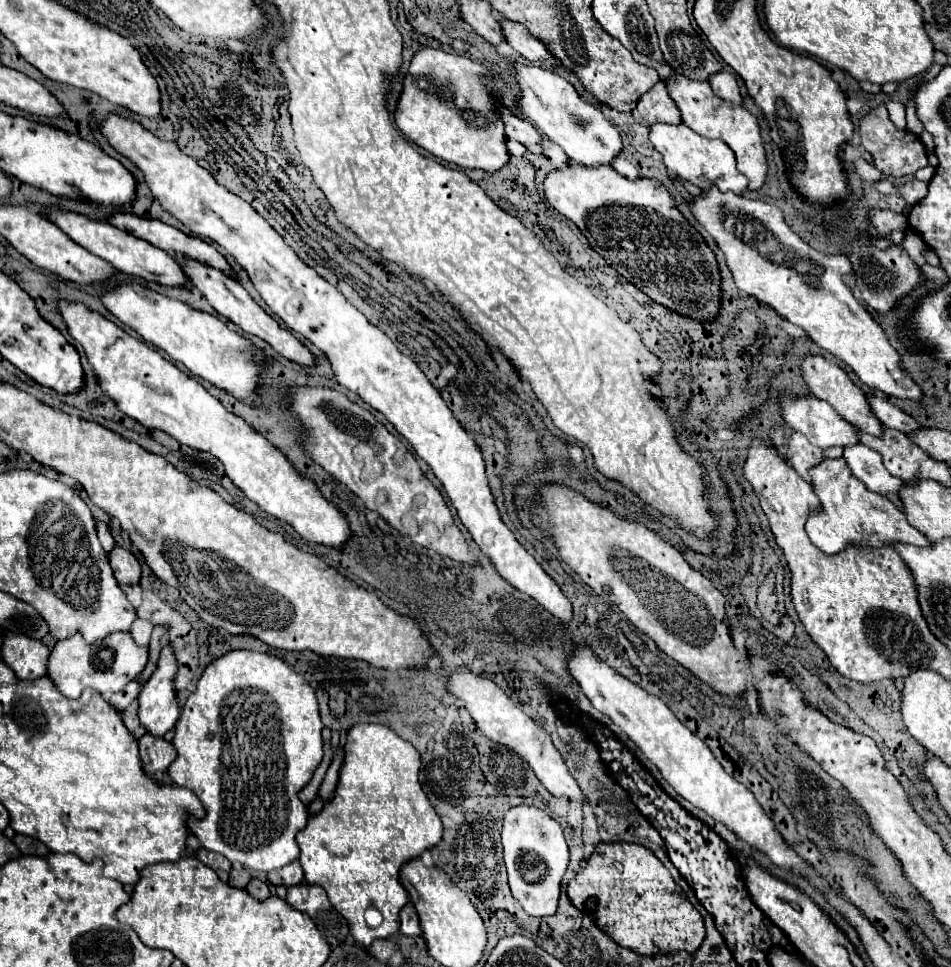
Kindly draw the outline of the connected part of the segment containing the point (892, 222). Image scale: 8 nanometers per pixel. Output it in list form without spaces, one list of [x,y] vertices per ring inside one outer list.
[[[872,208],[872,210],[868,210],[868,216],[870,216],[872,224],[878,228],[880,234],[888,234],[892,230],[902,230],[904,226],[908,226],[904,214],[896,214],[896,212],[890,212],[890,210]]]

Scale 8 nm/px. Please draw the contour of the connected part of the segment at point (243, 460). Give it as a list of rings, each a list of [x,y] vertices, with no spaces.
[[[60,300],[58,310],[70,336],[84,348],[100,390],[116,402],[118,410],[146,428],[162,430],[178,442],[218,458],[226,468],[226,476],[250,500],[274,518],[288,522],[302,538],[332,548],[344,546],[350,538],[344,514],[332,508],[326,498],[320,498],[320,490],[312,480],[300,478],[278,448],[254,432],[242,418],[228,412],[196,378],[190,378],[178,366],[164,360],[158,350],[132,338],[86,304]]]

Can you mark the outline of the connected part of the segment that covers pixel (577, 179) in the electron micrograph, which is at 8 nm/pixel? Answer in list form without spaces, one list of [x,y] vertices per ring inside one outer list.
[[[570,162],[566,170],[556,170],[546,176],[544,192],[548,202],[580,228],[592,250],[598,252],[620,276],[642,290],[652,302],[698,322],[714,322],[718,318],[722,302],[722,276],[716,256],[700,232],[680,214],[672,194],[658,180],[628,180],[612,166],[584,168]]]

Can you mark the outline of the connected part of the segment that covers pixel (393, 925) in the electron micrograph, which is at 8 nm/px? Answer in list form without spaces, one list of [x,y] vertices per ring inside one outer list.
[[[354,724],[346,736],[346,758],[332,798],[324,802],[318,814],[310,816],[306,828],[300,830],[296,838],[306,882],[318,884],[328,892],[332,906],[348,918],[352,936],[364,946],[370,946],[376,938],[398,932],[398,914],[410,902],[406,888],[400,884],[400,868],[412,858],[420,858],[424,850],[434,848],[442,840],[442,822],[418,780],[420,764],[420,752],[388,726]]]

